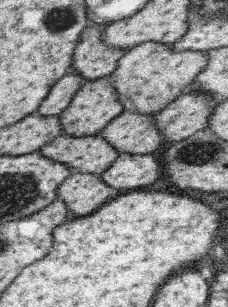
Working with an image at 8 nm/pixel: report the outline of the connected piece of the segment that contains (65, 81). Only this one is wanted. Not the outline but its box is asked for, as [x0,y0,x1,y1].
[37,72,86,117]

